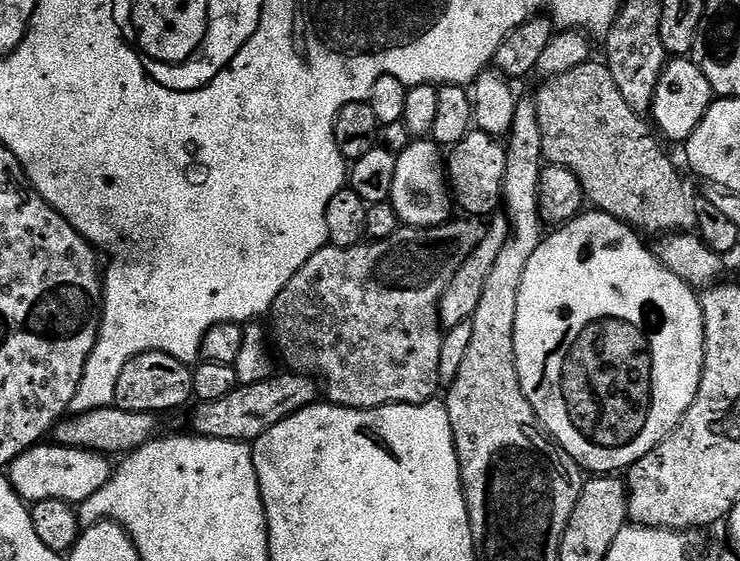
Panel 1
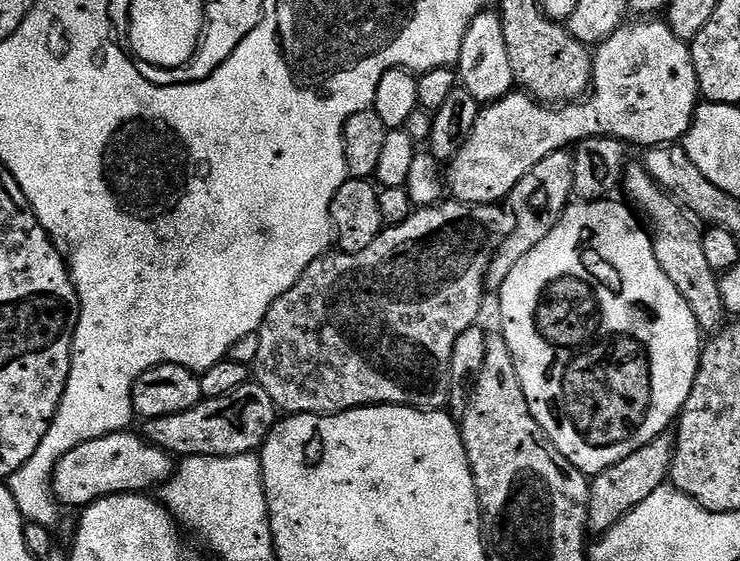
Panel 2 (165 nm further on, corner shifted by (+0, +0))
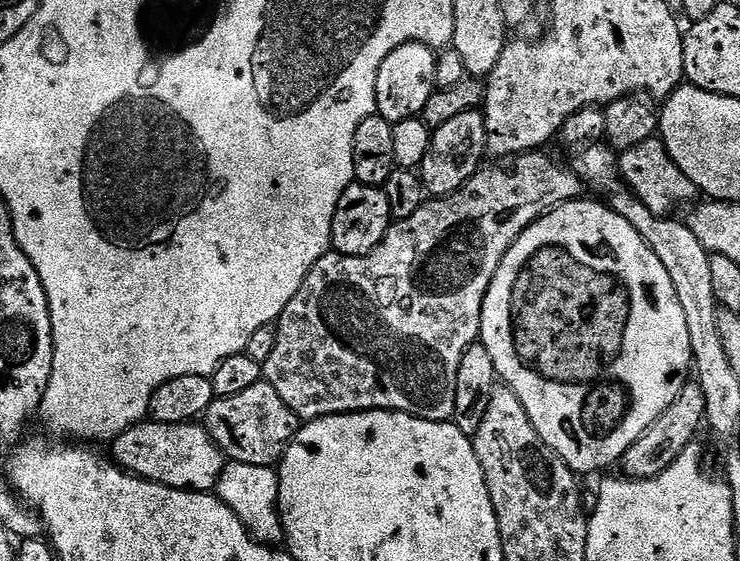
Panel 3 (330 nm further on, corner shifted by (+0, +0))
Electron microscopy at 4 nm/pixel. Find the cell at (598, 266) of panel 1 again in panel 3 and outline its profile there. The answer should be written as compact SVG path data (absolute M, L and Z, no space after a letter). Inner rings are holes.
M587 198L572 200L546 213L541 220L535 220L512 243L510 250L506 250L506 258L502 258L502 266L498 266L498 274L494 274L490 290L486 290L479 343L486 346L486 354L490 354L490 362L494 362L497 377L503 387L516 395L544 445L565 460L577 474L600 472L619 462L626 450L630 450L630 446L634 446L634 442L638 442L638 438L642 438L645 430L659 418L662 410L666 410L666 406L670 406L670 402L682 394L694 368L690 330L686 330L686 316L682 314L682 306L678 302L678 294L674 294L674 282L670 282L666 266L658 262L658 254L654 254L654 250L642 242L638 230L634 230L626 218L619 216L607 203L595 204Z

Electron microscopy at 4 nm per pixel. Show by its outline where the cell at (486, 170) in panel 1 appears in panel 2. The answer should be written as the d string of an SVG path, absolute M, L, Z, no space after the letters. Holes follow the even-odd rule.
M640 18L635 22L637 24L625 22L609 40L595 45L592 58L592 86L590 95L587 98L563 106L545 106L533 96L528 95L527 92L513 90L507 96L503 96L498 102L483 105L478 118L474 122L474 130L470 130L470 138L466 138L466 146L462 146L462 150L458 150L456 157L447 165L446 188L449 193L452 191L450 193L451 199L457 200L459 204L499 205L501 202L507 201L509 194L514 190L514 186L518 186L518 182L522 182L523 176L534 166L538 166L538 162L542 162L542 158L546 158L546 154L563 152L579 144L581 140L589 140L595 136L610 136L624 141L625 145L628 146L637 144L640 150L657 148L660 144L675 144L683 141L684 137L688 135L688 131L692 128L692 119L696 116L696 109L702 100L700 87L698 86L698 74L694 70L694 62L692 61L691 47L685 41L680 40L678 34L674 34L674 30L670 30L670 26L663 19Z

